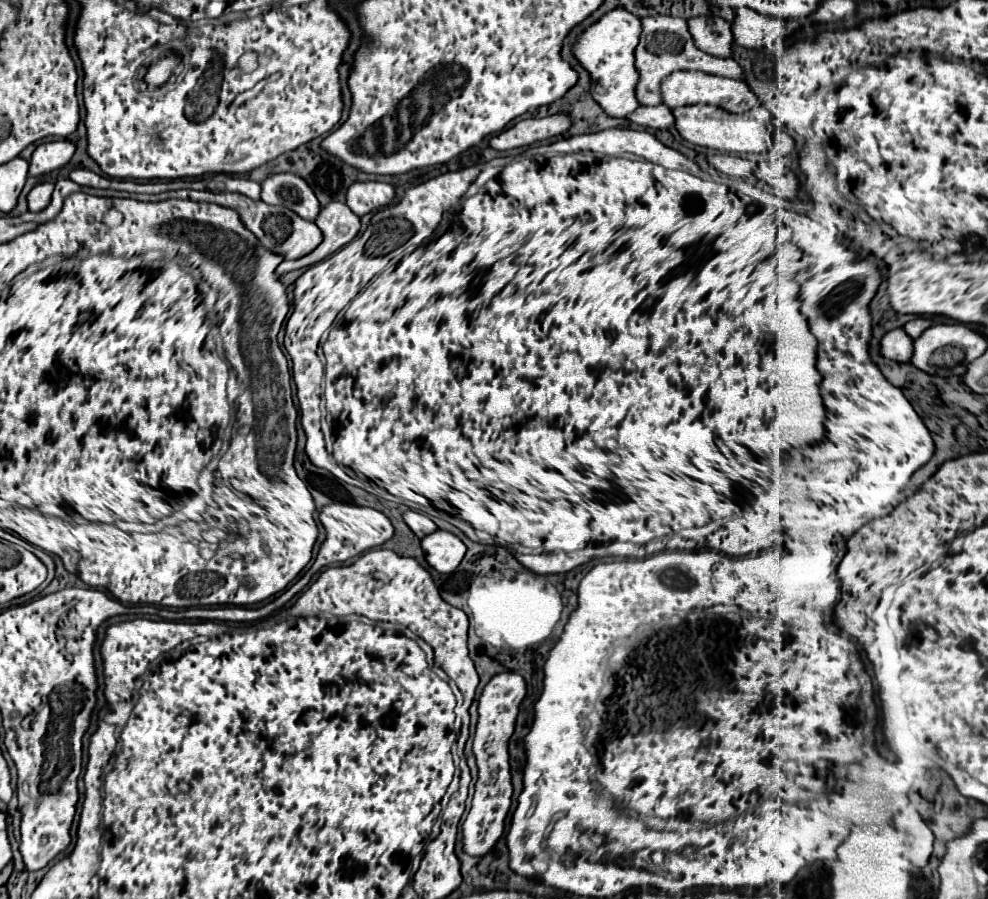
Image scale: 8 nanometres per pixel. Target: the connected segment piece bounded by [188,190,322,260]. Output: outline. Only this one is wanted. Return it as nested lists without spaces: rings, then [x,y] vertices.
[[[190,190],[188,192],[188,198],[190,200],[196,200],[196,202],[214,202],[218,206],[228,206],[228,208],[234,208],[240,212],[240,218],[244,222],[244,226],[258,238],[262,240],[272,252],[276,254],[282,254],[284,258],[288,260],[296,260],[296,258],[302,258],[304,254],[312,252],[320,242],[322,242],[322,232],[318,232],[318,226],[314,222],[308,222],[308,220],[302,220],[296,212],[284,208],[284,206],[268,206],[264,202],[254,202],[242,194],[232,194],[232,192],[210,192],[210,190]]]

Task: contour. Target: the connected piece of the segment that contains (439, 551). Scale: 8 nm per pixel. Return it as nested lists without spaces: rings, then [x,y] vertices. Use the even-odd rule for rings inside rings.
[[[436,530],[422,540],[422,550],[432,568],[442,574],[450,574],[462,562],[466,546],[458,536],[446,530]]]

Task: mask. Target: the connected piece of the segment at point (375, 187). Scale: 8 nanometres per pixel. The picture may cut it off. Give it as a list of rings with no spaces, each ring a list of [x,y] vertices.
[[[354,182],[346,190],[346,206],[356,216],[364,216],[372,210],[388,206],[392,200],[394,200],[394,186],[386,182]]]

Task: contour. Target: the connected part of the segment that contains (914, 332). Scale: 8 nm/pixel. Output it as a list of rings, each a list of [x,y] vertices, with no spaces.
[[[914,318],[914,320],[910,320],[910,322],[904,324],[904,332],[906,332],[912,340],[916,340],[930,324],[932,324],[932,322],[926,320],[926,318]]]

